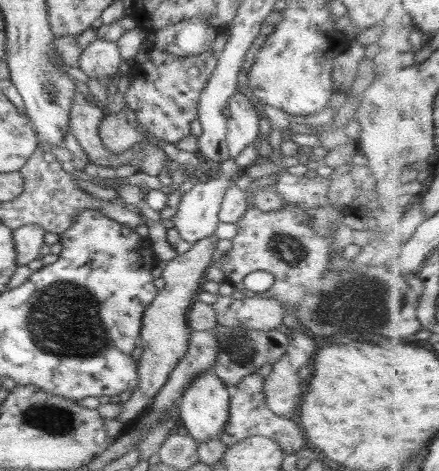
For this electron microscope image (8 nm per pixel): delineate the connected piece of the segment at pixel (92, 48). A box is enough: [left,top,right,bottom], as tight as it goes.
[79,39,122,78]

